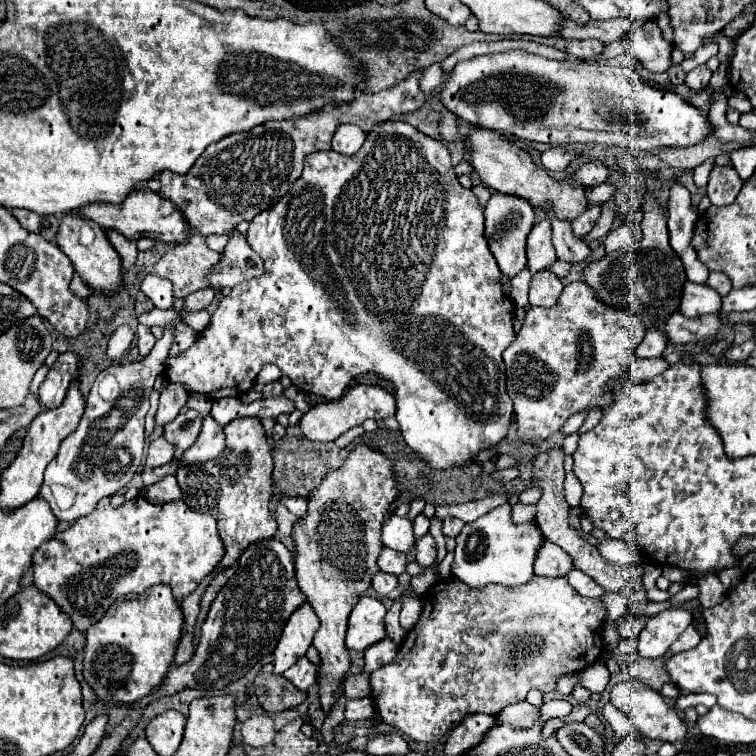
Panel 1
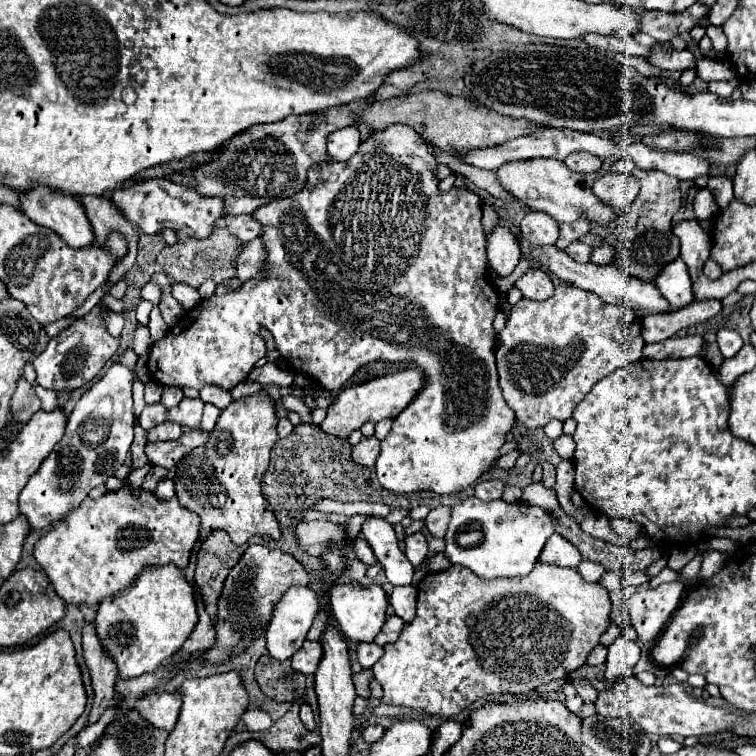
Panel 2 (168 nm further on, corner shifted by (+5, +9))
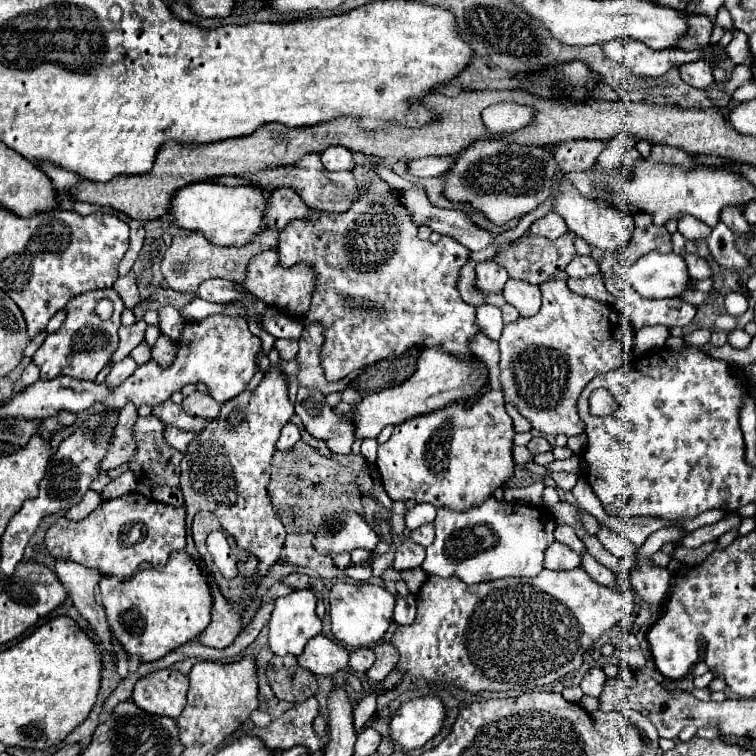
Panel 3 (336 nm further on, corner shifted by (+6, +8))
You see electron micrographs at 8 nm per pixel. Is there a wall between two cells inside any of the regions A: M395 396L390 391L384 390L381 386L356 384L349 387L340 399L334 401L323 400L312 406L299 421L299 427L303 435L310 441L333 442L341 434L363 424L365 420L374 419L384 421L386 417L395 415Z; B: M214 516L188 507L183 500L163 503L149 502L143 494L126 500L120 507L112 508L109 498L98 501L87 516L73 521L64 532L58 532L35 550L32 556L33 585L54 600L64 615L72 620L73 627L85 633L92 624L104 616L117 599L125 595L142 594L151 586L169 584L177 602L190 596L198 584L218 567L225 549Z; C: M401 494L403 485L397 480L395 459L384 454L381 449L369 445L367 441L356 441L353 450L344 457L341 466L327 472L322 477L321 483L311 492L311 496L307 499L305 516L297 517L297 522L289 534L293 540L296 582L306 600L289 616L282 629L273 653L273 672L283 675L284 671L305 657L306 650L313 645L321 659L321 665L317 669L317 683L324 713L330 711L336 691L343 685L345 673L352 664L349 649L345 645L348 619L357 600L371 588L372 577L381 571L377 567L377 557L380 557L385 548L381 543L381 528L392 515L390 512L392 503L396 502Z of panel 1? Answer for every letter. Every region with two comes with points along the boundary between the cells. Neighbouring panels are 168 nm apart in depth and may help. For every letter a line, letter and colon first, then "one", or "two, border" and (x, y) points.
A: one
B: one
C: two, border (305, 603), (311, 607), (318, 618), (318, 626), (313, 633), (312, 644)

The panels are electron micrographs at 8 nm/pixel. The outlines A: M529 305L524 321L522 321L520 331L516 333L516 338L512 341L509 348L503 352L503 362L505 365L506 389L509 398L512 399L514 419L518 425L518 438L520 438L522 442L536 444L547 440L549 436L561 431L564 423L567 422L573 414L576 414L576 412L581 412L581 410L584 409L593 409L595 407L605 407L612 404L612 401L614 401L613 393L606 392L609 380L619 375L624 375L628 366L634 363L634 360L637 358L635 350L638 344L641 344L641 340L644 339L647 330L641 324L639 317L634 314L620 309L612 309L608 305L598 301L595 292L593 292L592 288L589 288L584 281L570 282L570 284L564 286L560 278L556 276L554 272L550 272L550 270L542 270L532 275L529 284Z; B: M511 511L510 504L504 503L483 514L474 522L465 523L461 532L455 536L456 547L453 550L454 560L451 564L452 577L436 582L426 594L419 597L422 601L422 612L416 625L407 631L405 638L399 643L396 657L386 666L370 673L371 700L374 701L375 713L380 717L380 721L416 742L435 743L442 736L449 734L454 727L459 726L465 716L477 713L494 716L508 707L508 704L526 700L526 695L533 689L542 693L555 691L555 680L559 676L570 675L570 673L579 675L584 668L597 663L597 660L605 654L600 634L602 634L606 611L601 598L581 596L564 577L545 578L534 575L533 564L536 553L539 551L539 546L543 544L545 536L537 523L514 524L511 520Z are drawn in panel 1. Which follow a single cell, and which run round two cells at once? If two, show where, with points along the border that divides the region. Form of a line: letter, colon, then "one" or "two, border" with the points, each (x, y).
A: two, border (564, 286), (557, 300), (551, 306), (530, 306)
B: two, border (533, 574), (515, 587), (489, 583), (482, 588), (472, 588), (452, 576)

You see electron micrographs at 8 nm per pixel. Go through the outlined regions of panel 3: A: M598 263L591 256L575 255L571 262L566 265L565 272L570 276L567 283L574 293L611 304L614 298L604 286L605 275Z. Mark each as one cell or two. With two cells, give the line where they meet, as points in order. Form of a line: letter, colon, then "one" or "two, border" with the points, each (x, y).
A: two, border (601, 271), (586, 277), (570, 279)

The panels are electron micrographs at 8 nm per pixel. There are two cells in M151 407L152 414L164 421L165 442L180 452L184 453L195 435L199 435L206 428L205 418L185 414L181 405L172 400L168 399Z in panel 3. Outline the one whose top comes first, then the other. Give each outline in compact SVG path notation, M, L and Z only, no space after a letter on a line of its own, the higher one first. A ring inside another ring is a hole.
M166 400L152 407L152 414L164 421L165 426L172 426L175 428L189 431L199 435L204 428L206 428L207 421L205 418L192 417L185 414L181 405L175 404L172 400Z
M165 426L164 438L170 447L184 453L190 445L190 442L195 438L195 433L172 426Z

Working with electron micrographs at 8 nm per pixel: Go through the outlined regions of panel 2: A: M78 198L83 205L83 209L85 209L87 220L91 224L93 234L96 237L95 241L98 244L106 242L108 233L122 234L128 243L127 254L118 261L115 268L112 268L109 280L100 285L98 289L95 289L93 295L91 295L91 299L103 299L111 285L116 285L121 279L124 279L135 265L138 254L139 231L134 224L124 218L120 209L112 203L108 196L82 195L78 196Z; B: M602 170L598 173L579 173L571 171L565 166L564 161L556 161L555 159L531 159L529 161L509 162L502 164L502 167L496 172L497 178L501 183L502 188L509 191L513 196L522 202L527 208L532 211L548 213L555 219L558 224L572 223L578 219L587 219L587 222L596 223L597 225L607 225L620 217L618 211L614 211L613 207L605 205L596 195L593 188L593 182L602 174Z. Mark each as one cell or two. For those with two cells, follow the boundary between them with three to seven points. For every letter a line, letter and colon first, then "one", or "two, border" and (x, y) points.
A: one
B: one

